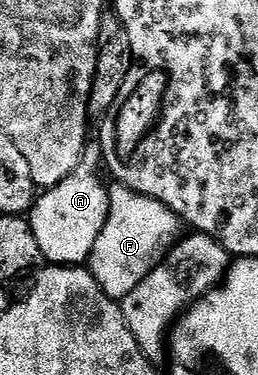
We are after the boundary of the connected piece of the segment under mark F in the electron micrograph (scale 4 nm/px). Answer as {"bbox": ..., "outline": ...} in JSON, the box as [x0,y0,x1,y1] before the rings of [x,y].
{"bbox":[88,183,184,302],"outline":[[[111,183],[109,191],[107,221],[100,230],[95,248],[91,250],[88,270],[94,275],[104,294],[108,294],[108,298],[121,302],[175,248],[183,235],[184,225],[175,212],[168,210],[168,206],[136,194],[120,183]]]}

